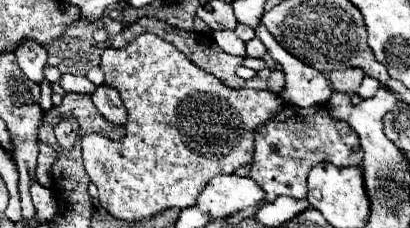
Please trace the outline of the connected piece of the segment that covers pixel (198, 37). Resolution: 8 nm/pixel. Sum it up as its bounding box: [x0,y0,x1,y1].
[112,18,246,88]

